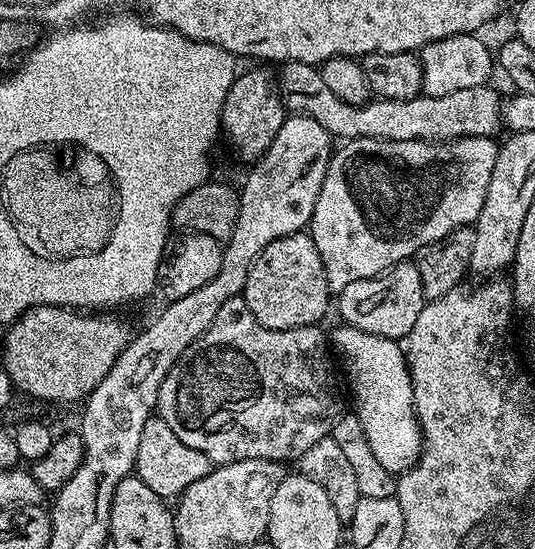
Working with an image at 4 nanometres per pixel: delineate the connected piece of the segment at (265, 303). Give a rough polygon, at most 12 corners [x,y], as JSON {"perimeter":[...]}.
{"perimeter":[[308,232],[267,243],[243,296],[268,329],[321,323],[331,290]]}

